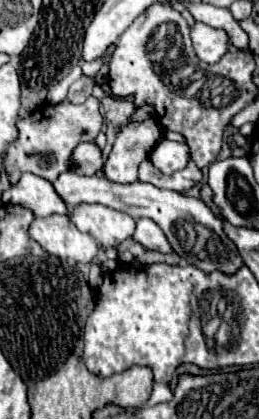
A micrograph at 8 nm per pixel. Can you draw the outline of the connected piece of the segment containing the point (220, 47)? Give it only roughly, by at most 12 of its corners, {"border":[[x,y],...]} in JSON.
{"border":[[201,22],[191,26],[199,60],[219,62],[231,44],[229,34]]}

